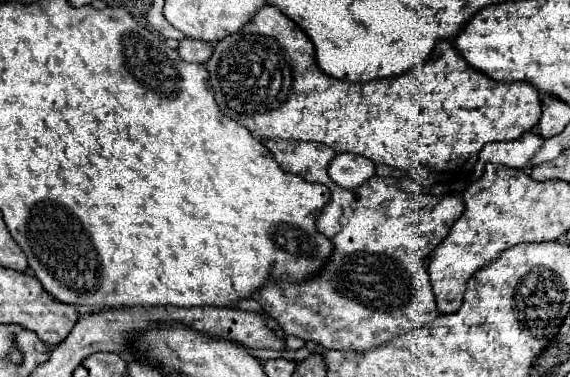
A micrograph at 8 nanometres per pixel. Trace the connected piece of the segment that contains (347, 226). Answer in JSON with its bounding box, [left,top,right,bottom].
[253,141,465,353]

